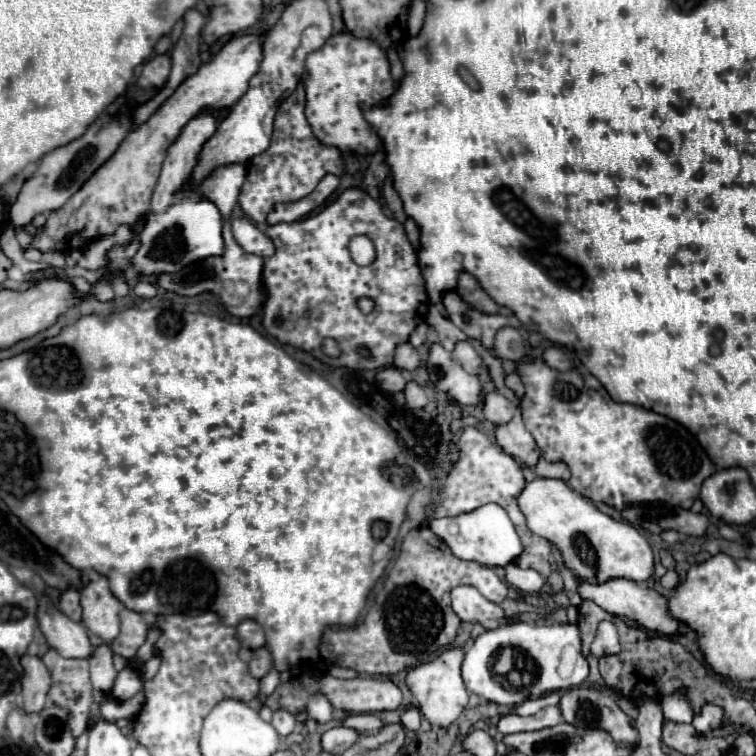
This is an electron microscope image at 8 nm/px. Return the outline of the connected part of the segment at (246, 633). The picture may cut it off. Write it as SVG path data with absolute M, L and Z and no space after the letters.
M245 620L237 626L237 638L241 642L241 646L245 648L251 648L251 650L257 650L261 646L265 646L265 634L263 634L263 628L253 622L253 620Z

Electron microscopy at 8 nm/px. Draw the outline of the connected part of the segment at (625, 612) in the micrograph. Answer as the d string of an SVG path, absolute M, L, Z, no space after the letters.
M617 578L617 580L605 582L605 584L581 582L579 584L579 594L581 594L581 598L597 602L597 606L607 610L609 614L629 618L645 630L651 630L651 632L657 632L657 634L663 634L663 636L679 636L681 634L681 622L671 616L669 600L665 596L661 596L655 588L645 588L645 586L639 586L637 582Z

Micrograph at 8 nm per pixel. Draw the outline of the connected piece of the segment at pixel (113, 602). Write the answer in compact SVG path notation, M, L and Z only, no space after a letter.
M105 576L89 582L81 590L83 624L103 642L113 642L119 634L121 602L113 596Z

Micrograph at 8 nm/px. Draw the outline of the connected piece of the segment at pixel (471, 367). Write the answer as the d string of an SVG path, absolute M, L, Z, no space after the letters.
M459 342L453 350L453 356L457 358L457 362L461 362L461 366L465 368L465 372L469 374L481 374L483 368L483 358L475 352L475 348L467 342Z

